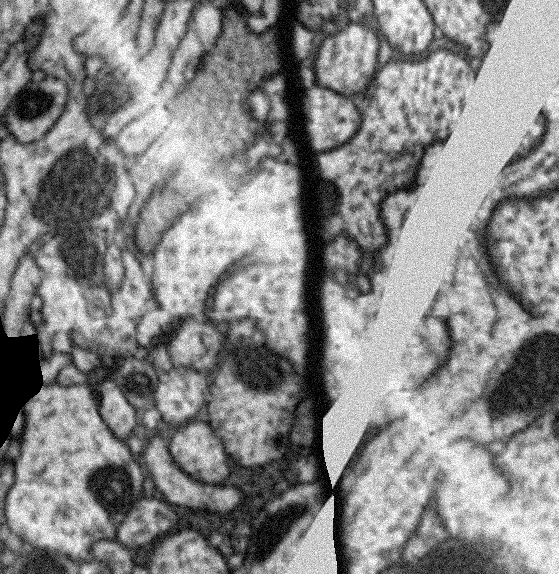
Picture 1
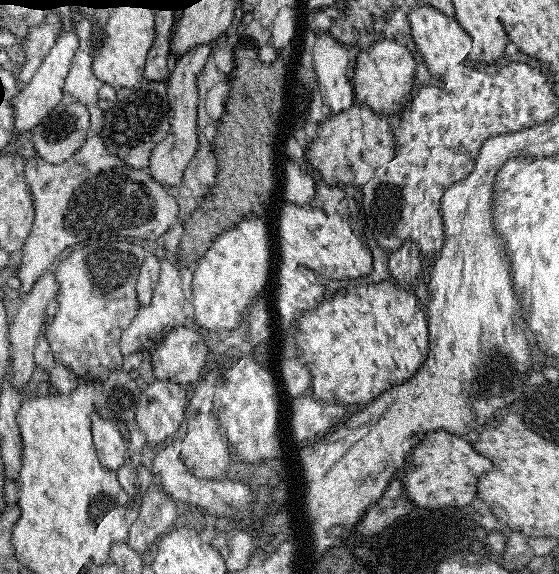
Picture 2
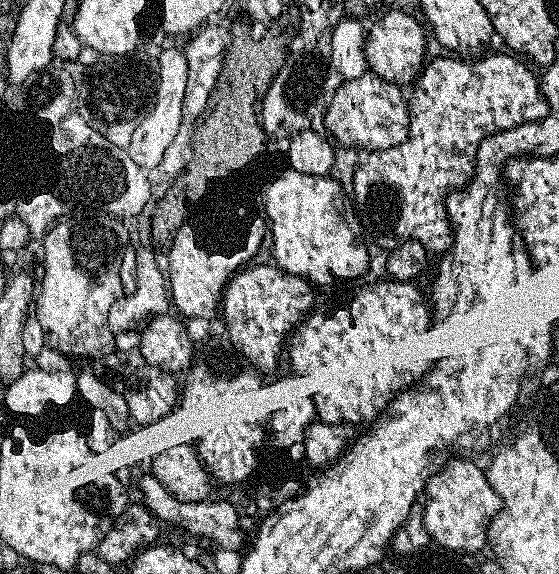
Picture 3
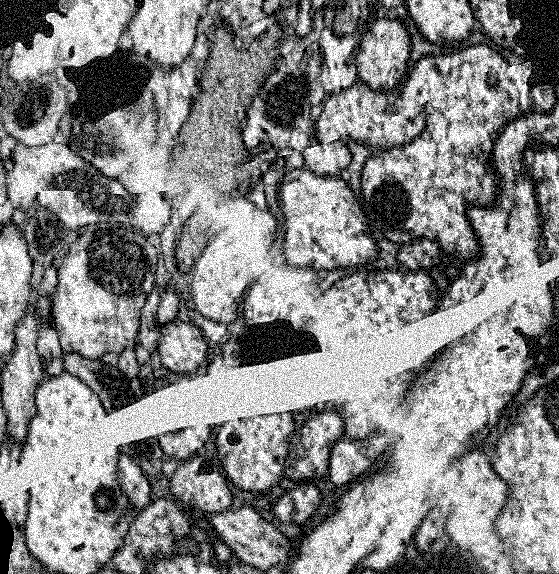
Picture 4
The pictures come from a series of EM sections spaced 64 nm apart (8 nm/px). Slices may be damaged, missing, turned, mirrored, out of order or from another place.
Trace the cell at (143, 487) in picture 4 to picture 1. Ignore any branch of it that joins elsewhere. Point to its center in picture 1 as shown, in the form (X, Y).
(121, 419)

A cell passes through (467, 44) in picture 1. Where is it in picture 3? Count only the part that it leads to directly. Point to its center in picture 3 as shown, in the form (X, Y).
(530, 2)

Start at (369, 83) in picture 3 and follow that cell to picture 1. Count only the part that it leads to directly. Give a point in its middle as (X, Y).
(316, 120)

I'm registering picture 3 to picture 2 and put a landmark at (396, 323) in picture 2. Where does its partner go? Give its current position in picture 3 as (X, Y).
(393, 318)

